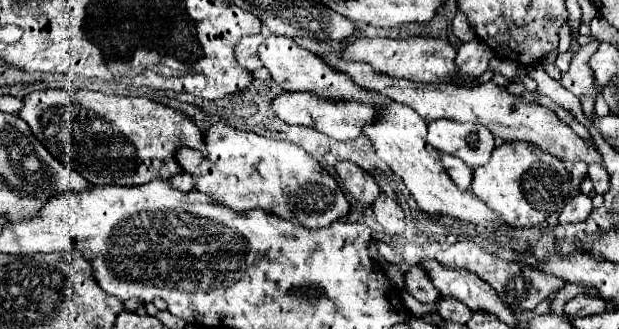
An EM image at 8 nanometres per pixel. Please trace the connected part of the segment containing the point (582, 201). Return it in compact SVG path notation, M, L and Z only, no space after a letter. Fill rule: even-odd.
M577 194L573 196L565 208L561 210L559 214L559 224L571 224L571 222L583 222L593 210L593 204L591 204L591 198L585 196L585 194Z

